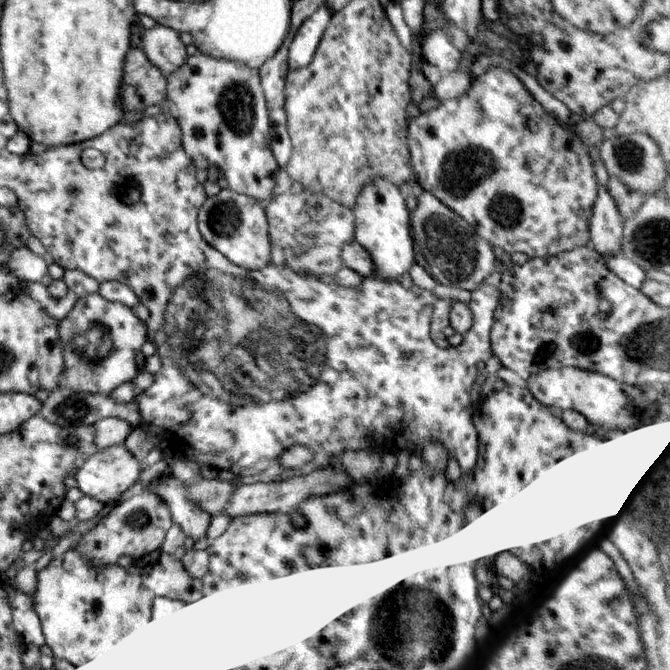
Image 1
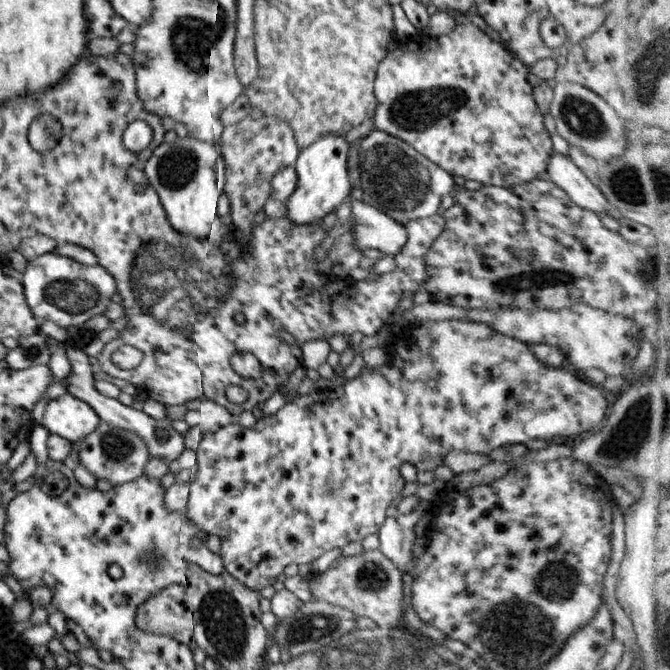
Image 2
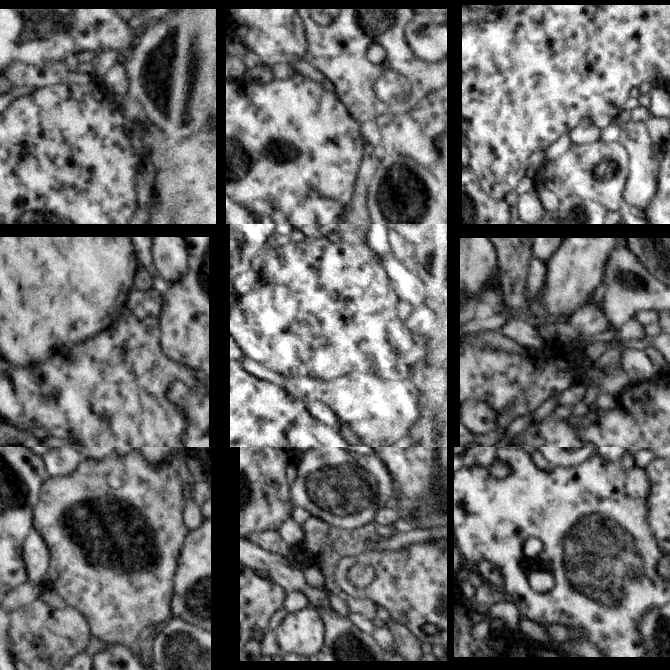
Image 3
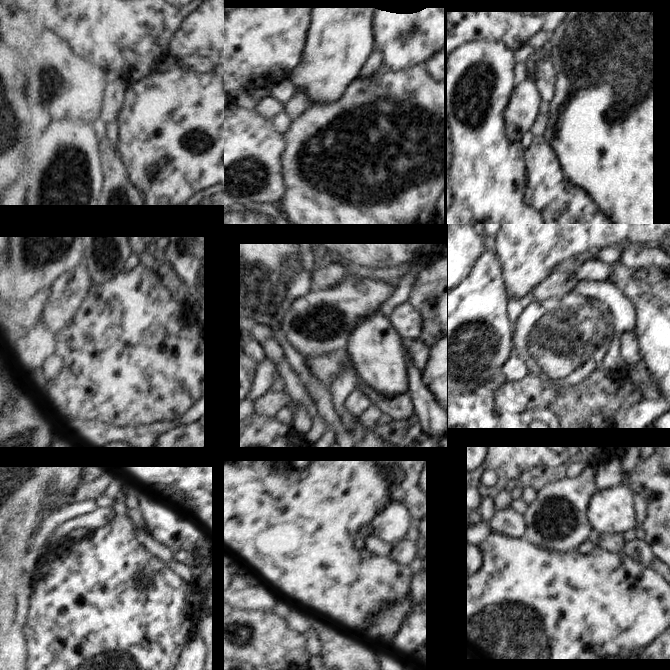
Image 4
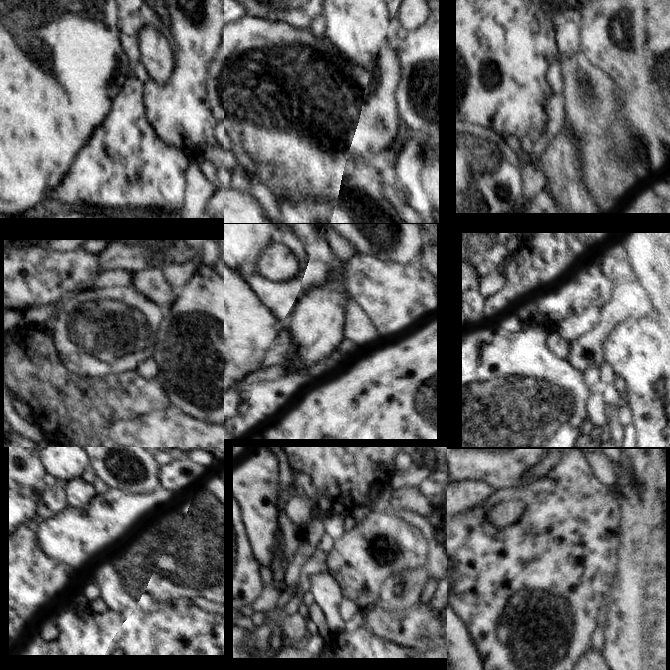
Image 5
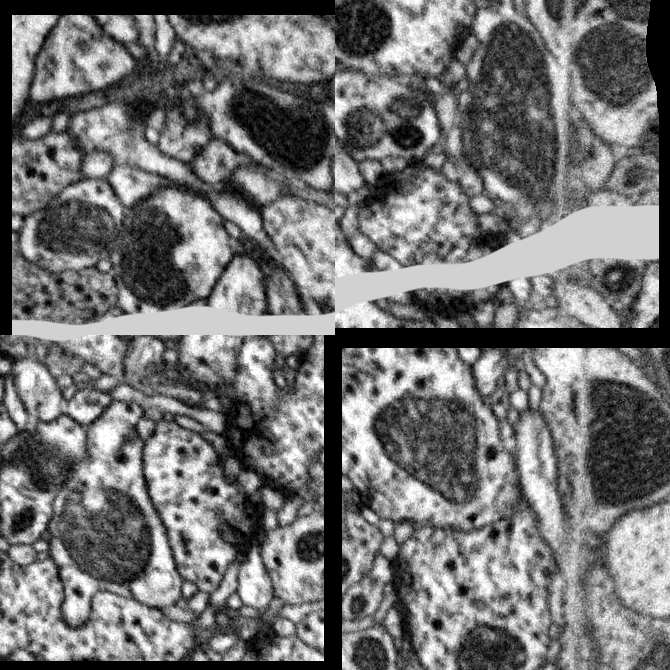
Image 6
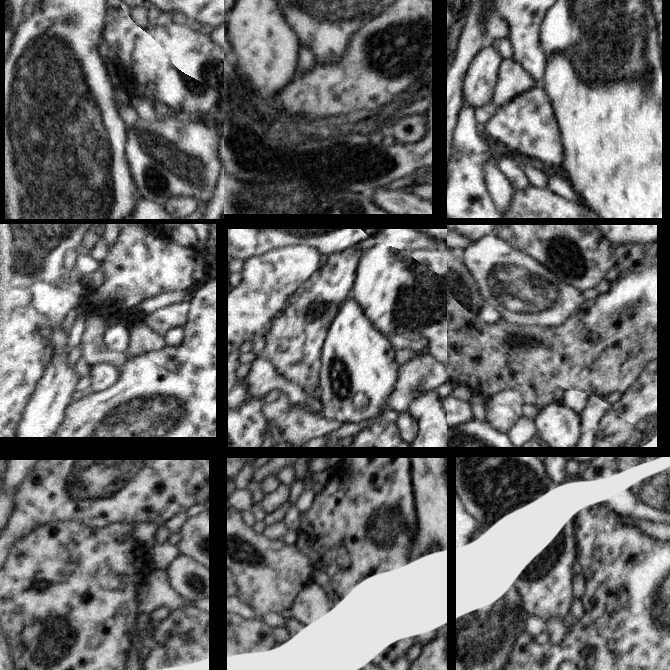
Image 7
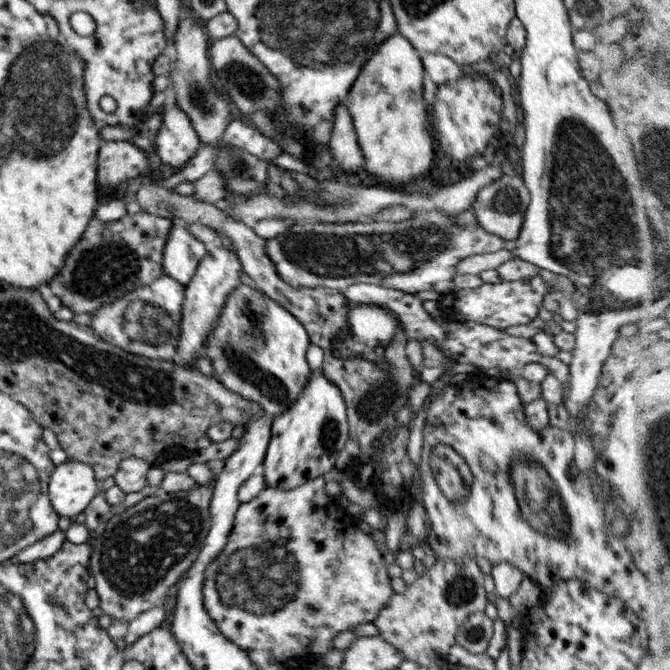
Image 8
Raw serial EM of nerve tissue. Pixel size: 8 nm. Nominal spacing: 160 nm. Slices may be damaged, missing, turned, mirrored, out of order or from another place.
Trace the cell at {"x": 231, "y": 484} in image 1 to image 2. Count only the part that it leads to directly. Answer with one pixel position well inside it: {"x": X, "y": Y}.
{"x": 209, "y": 417}

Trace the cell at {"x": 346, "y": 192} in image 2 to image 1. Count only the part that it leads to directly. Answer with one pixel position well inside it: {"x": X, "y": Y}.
{"x": 384, "y": 222}

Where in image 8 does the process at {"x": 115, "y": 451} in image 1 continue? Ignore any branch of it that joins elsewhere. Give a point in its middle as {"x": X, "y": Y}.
{"x": 73, "y": 489}

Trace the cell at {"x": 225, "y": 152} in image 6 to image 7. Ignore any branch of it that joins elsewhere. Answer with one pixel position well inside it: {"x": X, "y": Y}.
{"x": 405, "y": 205}

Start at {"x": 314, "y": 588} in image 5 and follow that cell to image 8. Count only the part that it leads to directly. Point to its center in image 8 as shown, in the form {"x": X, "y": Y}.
{"x": 372, "y": 655}

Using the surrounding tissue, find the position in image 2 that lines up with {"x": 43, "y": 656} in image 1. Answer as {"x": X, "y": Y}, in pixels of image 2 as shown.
{"x": 6, "y": 590}

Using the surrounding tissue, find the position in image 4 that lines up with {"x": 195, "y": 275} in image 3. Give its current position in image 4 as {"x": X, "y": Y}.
{"x": 504, "y": 113}

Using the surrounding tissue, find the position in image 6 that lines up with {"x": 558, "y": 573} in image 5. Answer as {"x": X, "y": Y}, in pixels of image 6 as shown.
{"x": 496, "y": 600}

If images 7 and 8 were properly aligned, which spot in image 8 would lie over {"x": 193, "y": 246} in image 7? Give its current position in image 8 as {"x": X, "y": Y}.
{"x": 454, "y": 286}

